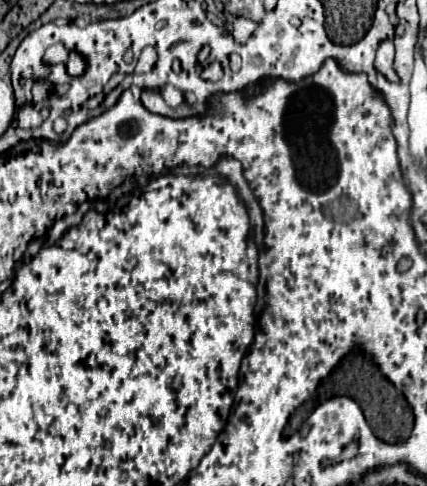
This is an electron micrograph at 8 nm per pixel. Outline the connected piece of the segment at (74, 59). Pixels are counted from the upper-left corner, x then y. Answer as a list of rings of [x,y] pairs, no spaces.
[[[71,51],[67,61],[67,73],[71,77],[81,77],[85,71],[87,71],[87,59],[79,51]]]

